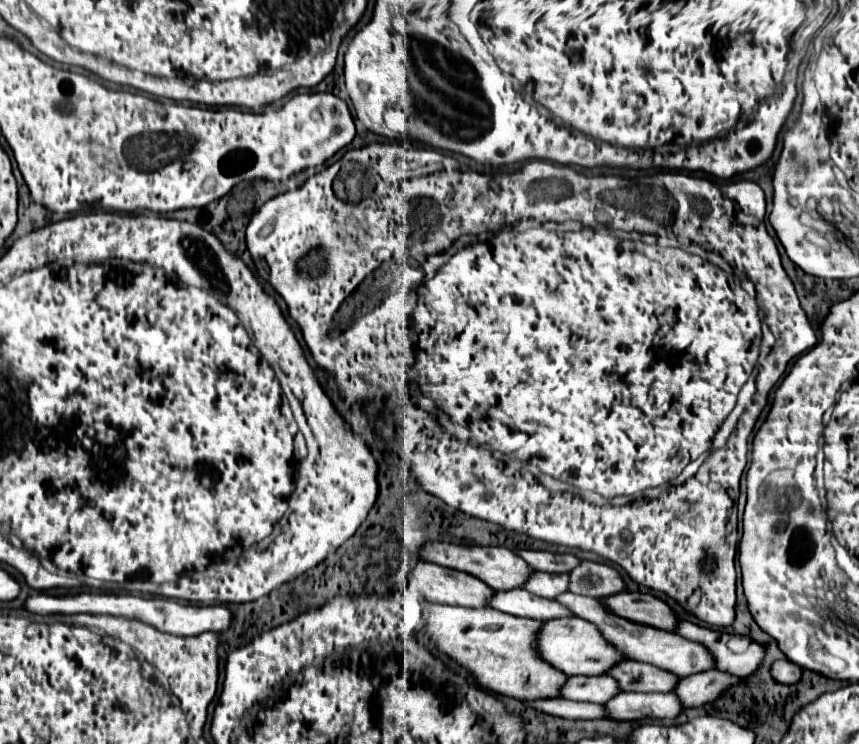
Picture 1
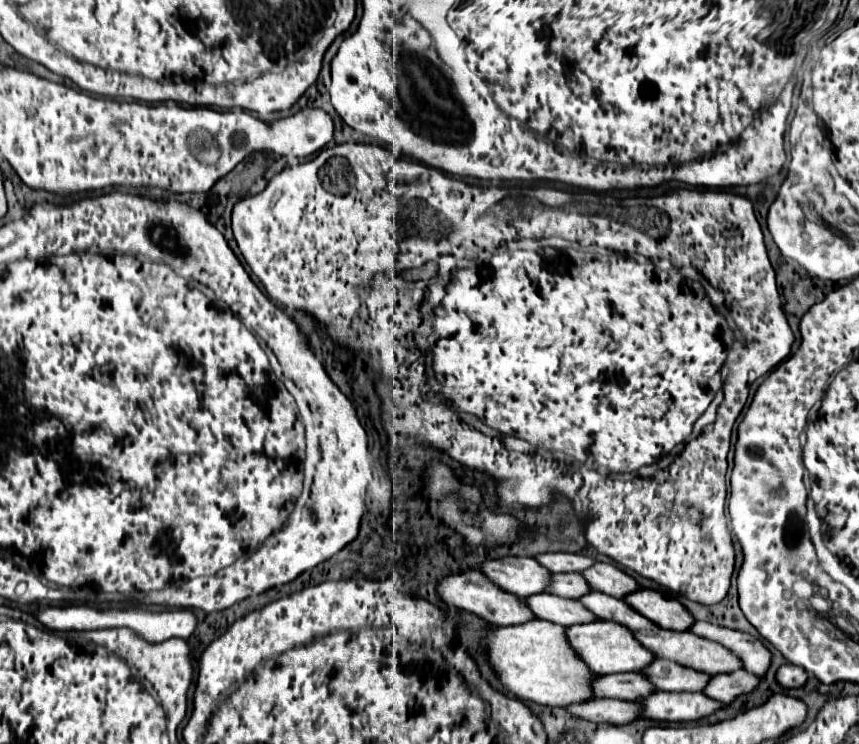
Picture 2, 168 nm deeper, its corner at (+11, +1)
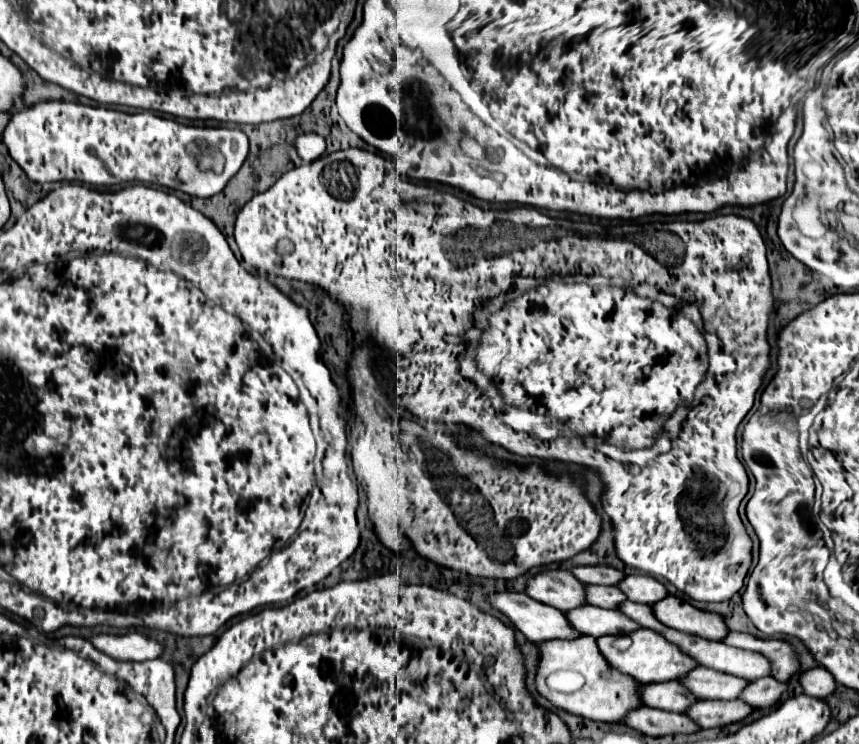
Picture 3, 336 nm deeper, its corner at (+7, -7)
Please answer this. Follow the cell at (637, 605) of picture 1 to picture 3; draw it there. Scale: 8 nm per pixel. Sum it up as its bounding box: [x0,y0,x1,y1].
[652,595,728,641]

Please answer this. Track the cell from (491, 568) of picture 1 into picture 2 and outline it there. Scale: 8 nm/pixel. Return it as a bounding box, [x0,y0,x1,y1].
[480,557,552,597]

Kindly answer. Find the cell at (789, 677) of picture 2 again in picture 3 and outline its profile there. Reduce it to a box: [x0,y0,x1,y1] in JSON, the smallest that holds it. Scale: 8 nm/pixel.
[798,667,834,697]

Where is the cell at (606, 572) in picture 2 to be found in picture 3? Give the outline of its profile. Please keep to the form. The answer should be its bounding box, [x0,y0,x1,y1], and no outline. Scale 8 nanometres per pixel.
[616,575,666,605]

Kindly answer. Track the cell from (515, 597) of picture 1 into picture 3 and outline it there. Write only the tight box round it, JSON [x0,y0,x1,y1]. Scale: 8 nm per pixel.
[564,605,640,637]

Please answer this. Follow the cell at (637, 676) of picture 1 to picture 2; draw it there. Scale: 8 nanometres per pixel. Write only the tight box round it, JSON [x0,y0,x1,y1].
[642,659,712,691]

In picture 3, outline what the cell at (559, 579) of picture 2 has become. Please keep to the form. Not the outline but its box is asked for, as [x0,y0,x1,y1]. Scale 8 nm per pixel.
[586,585,626,609]

